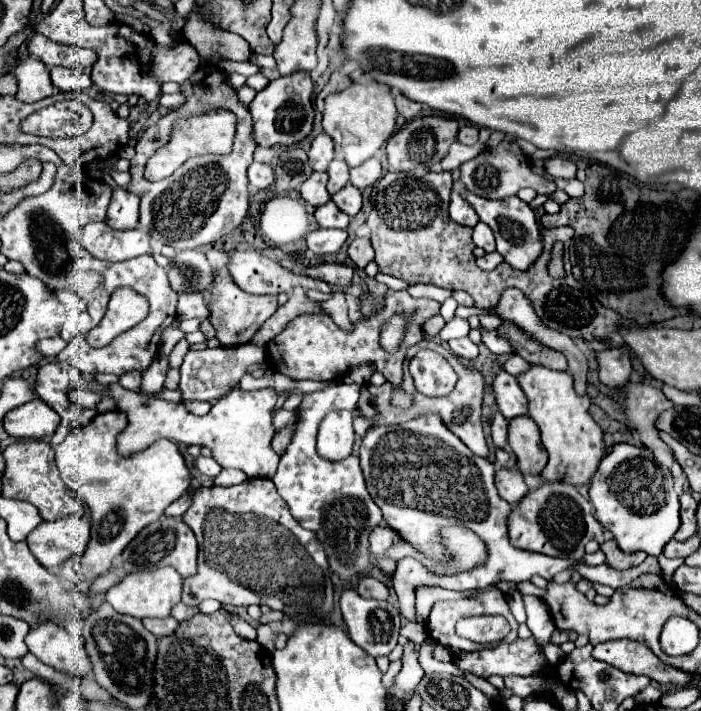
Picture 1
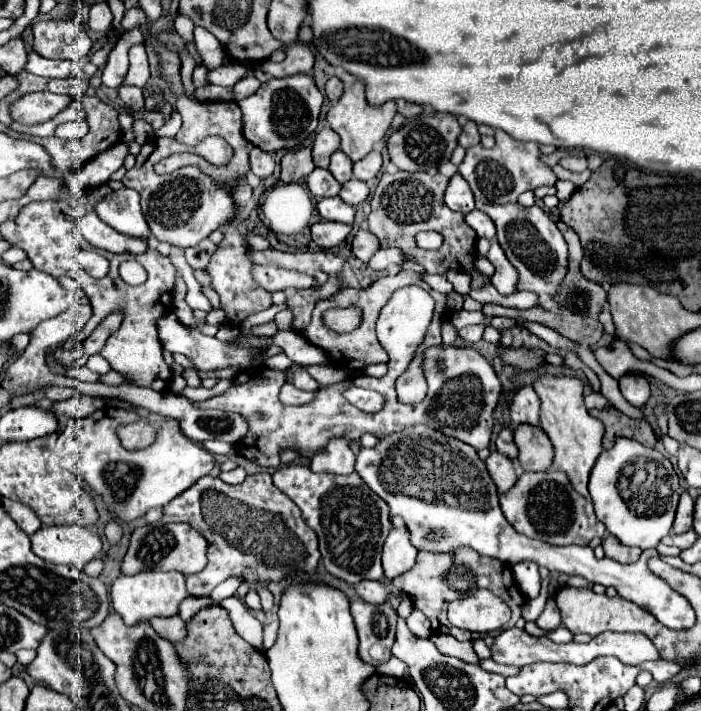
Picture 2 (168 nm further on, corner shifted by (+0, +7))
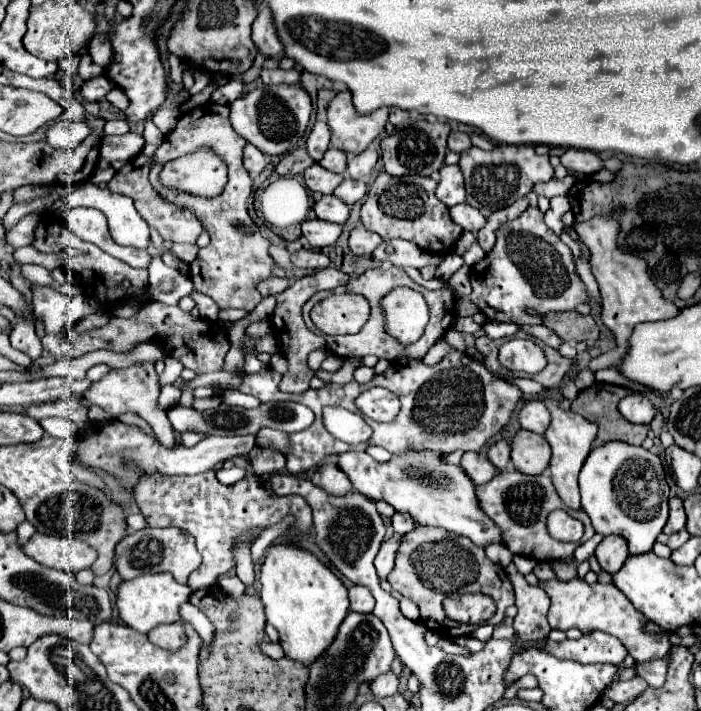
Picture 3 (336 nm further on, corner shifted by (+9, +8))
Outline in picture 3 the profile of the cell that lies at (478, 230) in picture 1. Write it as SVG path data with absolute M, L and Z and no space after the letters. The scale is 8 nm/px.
M470 204L452 206L450 216L456 224L460 224L464 230L470 230L470 232L478 232L486 224L486 218L476 208L472 208Z

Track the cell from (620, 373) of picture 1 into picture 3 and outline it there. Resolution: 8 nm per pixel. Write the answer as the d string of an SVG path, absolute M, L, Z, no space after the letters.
M636 394L636 396L626 396L620 400L620 412L626 420L634 424L650 424L652 418L656 416L654 404L648 400L646 394Z

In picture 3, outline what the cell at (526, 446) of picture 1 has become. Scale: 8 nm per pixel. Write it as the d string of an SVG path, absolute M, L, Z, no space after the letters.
M520 430L512 440L512 462L518 472L538 476L548 468L550 444L544 436Z

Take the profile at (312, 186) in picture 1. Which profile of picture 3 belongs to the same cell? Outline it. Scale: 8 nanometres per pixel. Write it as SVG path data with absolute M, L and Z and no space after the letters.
M314 164L310 166L306 172L304 172L304 184L308 186L310 192L326 192L326 194L332 194L334 188L344 180L342 174L336 174L336 172L330 172L326 168L322 168L320 164Z

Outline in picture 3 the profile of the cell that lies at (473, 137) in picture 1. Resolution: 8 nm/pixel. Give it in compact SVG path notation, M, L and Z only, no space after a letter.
M458 130L450 132L450 138L448 138L448 148L450 148L452 152L464 152L464 150L468 150L470 146L472 146L472 144L470 144L468 134L458 132Z

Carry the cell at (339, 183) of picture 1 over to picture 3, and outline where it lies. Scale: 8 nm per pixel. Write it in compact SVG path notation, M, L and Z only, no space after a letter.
M330 146L328 152L324 154L324 158L320 160L320 164L322 164L326 170L332 170L332 172L342 174L342 172L346 172L346 160L348 160L348 156L346 156L342 150Z

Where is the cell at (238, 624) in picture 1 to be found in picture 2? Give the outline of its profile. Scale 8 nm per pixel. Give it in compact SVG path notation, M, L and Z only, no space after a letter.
M188 596L181 601L181 605L179 605L179 615L183 617L183 621L189 621L199 609L203 609L203 607L211 607L211 605L217 605L211 597L195 597Z

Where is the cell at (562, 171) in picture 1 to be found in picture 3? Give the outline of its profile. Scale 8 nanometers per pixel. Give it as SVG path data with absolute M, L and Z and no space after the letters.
M568 148L560 156L560 160L568 170L576 170L576 172L582 172L582 174L594 174L594 172L604 168L604 162L596 152L584 152L584 150Z

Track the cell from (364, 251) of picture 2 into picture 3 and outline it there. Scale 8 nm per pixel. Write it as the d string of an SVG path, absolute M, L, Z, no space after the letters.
M360 224L360 226L356 226L352 230L348 244L350 244L350 250L354 254L358 254L358 256L370 256L382 244L382 238L376 236L376 232L370 232L370 230L366 230Z

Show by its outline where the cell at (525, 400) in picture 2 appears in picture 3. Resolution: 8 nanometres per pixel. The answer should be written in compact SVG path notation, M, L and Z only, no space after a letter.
M530 400L530 402L524 402L524 406L518 414L518 420L524 430L544 434L550 426L552 418L550 418L550 412L542 400Z

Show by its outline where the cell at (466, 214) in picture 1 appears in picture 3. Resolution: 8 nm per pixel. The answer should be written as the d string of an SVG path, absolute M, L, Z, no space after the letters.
M444 164L440 168L440 182L438 182L438 190L436 196L450 208L456 204L462 204L466 198L466 190L464 190L464 178L458 166L448 166Z

